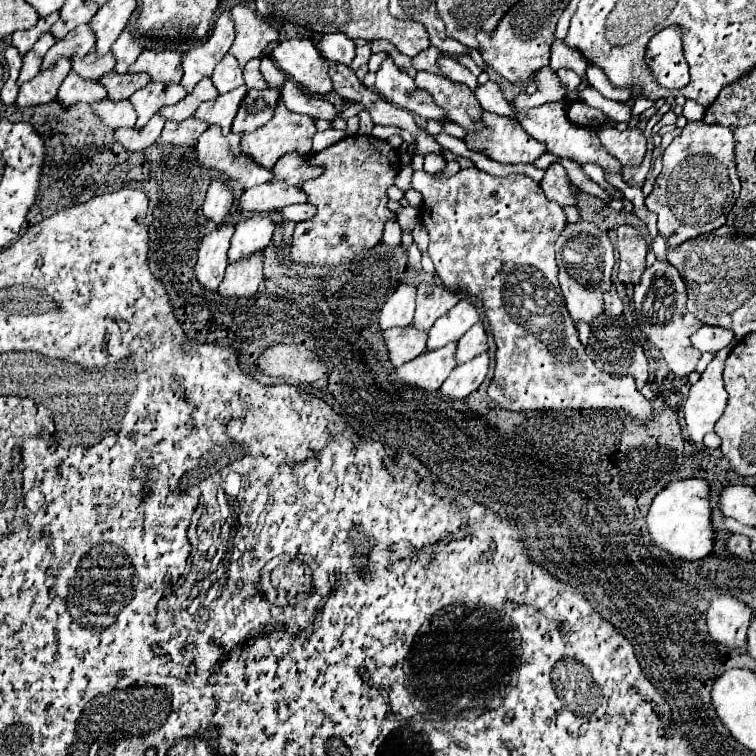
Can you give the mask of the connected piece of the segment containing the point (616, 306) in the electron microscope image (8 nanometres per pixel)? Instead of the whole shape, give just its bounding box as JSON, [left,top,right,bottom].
[604,284,622,316]

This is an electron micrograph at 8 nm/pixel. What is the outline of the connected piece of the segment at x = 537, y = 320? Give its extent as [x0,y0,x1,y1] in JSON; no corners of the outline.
[412,166,652,424]

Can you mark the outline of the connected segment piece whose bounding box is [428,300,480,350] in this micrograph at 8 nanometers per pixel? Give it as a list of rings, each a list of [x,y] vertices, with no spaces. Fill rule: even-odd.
[[[460,300],[448,314],[438,318],[428,334],[428,350],[436,350],[446,346],[448,342],[456,342],[472,324],[480,320],[476,306],[468,300]]]

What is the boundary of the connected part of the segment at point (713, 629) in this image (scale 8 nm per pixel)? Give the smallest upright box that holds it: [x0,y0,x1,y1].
[706,594,752,646]

